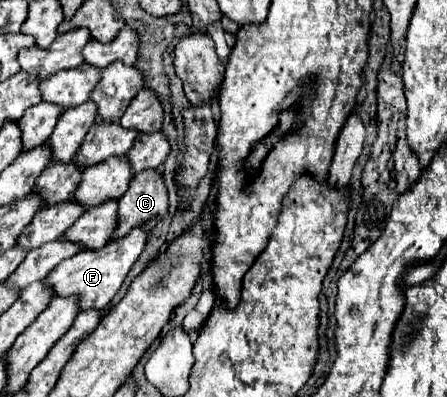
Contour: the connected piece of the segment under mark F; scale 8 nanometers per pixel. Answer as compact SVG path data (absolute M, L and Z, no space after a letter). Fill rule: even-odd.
M143 228L131 230L125 238L109 242L105 248L99 252L79 252L69 260L63 260L57 268L53 268L41 282L47 286L53 296L77 296L79 300L79 310L103 310L111 302L111 298L117 294L121 288L127 272L139 258L143 246L147 242L147 232Z

